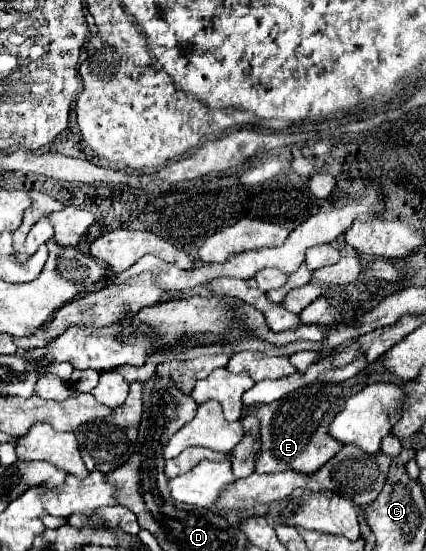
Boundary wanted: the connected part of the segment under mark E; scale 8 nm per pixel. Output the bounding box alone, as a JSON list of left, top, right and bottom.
[247,382,345,474]

